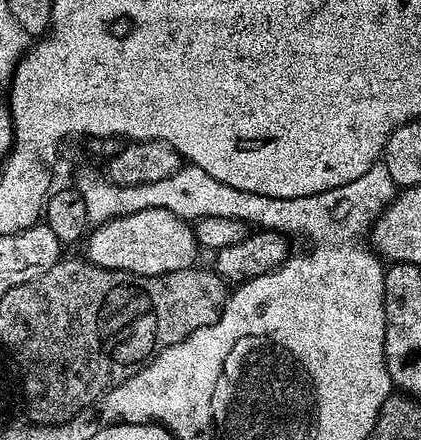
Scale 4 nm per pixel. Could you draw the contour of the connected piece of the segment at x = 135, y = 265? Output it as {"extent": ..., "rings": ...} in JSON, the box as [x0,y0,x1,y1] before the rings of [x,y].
{"extent":[84,207,192,275],"rings":[[[148,207],[113,218],[100,224],[95,231],[93,228],[85,240],[84,255],[91,263],[133,275],[163,275],[191,267],[192,227],[176,213]]]}

